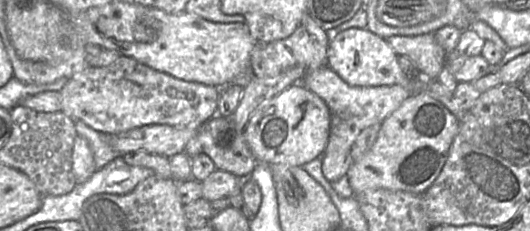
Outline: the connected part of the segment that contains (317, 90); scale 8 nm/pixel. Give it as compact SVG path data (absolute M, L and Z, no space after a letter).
M328 65L307 72L301 82L328 106L331 131L325 153L351 151L359 134L367 127L383 123L413 92L403 86L353 87L343 81Z

